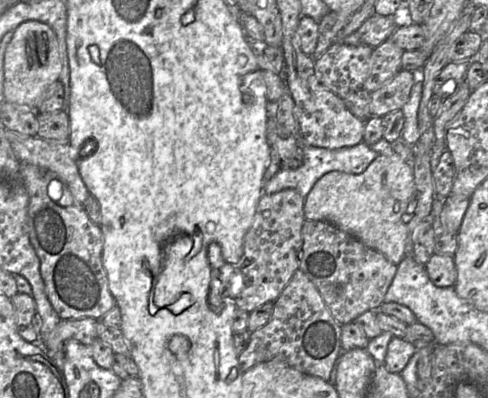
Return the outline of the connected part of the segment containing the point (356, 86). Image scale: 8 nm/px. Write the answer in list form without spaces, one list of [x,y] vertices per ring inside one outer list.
[[[336,41],[315,60],[319,82],[340,98],[363,89],[371,71],[374,48],[369,45],[352,46]]]

